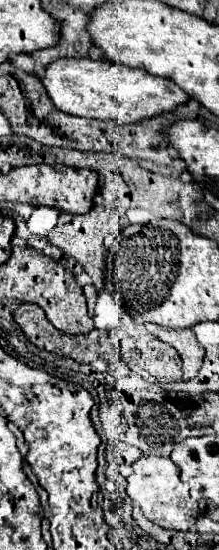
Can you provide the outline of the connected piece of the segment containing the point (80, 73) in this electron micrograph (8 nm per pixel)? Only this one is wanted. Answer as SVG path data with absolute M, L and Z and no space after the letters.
M58 59L48 65L42 83L60 111L86 119L114 121L120 127L170 113L190 101L188 93L174 81L108 59Z

